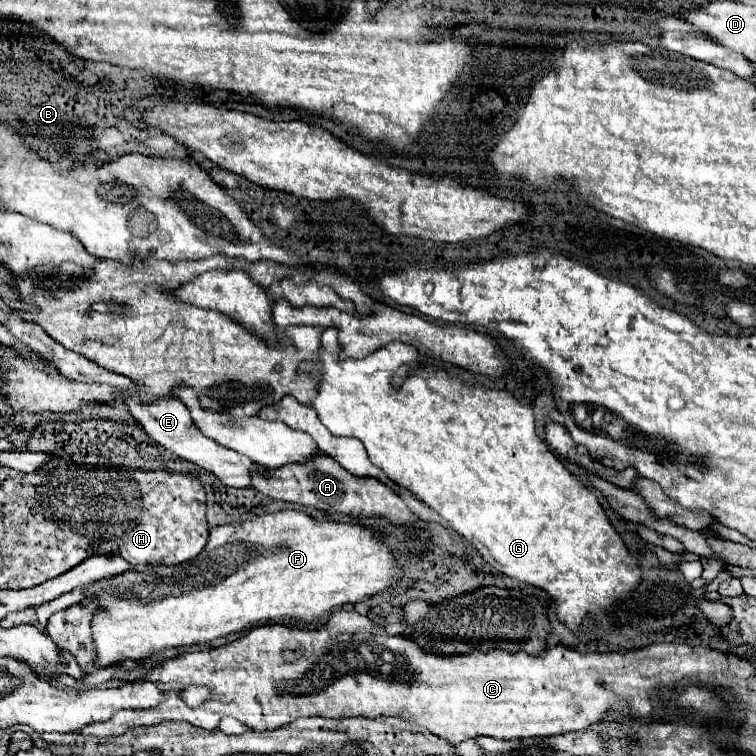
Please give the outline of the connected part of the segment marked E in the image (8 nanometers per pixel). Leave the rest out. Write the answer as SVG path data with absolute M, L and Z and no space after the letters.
M130 395L128 399L124 399L124 405L128 407L128 411L132 413L132 417L142 425L142 429L148 433L148 437L152 441L156 441L158 445L170 449L180 459L192 461L198 467L214 473L222 481L222 485L226 485L226 487L236 487L236 489L252 487L250 475L254 471L260 471L260 473L266 471L262 465L254 463L246 455L240 455L240 453L236 453L232 449L226 449L226 447L220 447L216 441L204 437L200 433L200 429L194 425L194 421L192 421L190 411L186 409L186 405L180 399L176 399L176 397L158 399L156 403L140 403L136 395Z

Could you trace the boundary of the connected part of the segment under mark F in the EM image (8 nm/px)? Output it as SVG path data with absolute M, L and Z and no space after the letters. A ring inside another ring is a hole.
M278 511L278 513L268 513L268 515L260 515L260 517L252 517L248 521L242 523L232 523L232 525L220 525L220 527L212 527L210 535L208 535L208 543L204 547L204 551L188 561L188 563L180 563L180 565L160 565L154 567L150 571L126 571L120 573L116 577L108 577L108 579L100 579L96 583L90 583L86 587L82 587L82 601L80 605L96 605L98 613L94 613L92 617L92 641L94 641L94 653L96 653L96 667L110 667L110 665L118 665L124 663L128 659L142 659L154 651L160 649L170 649L170 647L188 647L188 645L196 645L196 643L206 643L218 637L226 637L228 633L236 633L236 631L246 631L262 621L274 621L274 619L296 619L296 621L316 621L320 615L330 613L336 607L342 607L346 603L358 603L364 601L366 597L372 597L376 593L382 593L384 589L390 589L398 583L402 575L402 569L396 565L396 559L392 555L392 551L368 529L354 525L354 523L340 523L340 521L316 521L310 515L306 515L304 511Z

